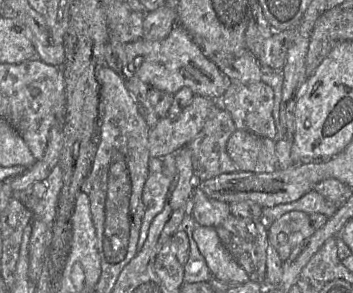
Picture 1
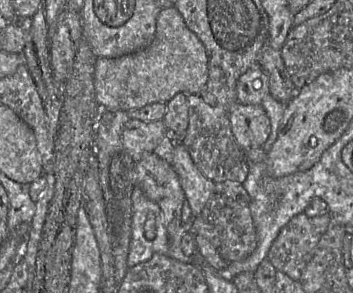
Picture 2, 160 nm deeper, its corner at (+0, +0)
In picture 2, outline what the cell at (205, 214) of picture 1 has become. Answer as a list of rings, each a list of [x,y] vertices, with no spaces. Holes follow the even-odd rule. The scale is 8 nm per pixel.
[[[175,141],[174,144],[172,166],[179,176],[185,199],[188,200],[192,215],[195,217],[215,194],[215,183],[199,171],[180,141]]]

